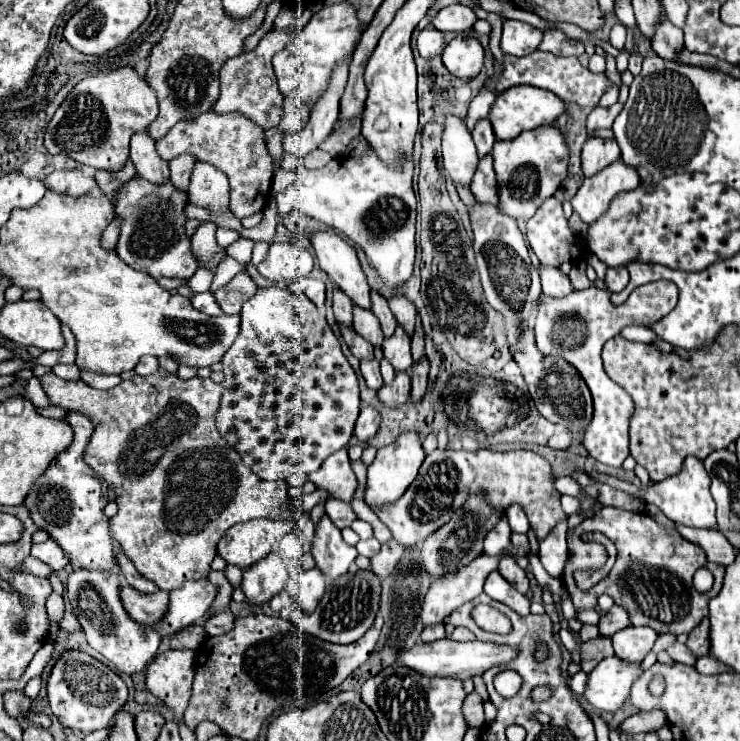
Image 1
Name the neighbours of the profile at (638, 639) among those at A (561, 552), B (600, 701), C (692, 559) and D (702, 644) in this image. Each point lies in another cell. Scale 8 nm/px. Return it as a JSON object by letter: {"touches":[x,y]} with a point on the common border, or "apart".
{"A":"apart","B":{"touches":[626,660]},"C":{"touches":[645,626]},"D":"apart"}

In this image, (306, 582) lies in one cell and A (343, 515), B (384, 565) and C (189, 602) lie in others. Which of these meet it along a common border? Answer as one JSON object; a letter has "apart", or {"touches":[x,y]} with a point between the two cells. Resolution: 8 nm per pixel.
{"A":"apart","B":"apart","C":"apart"}

